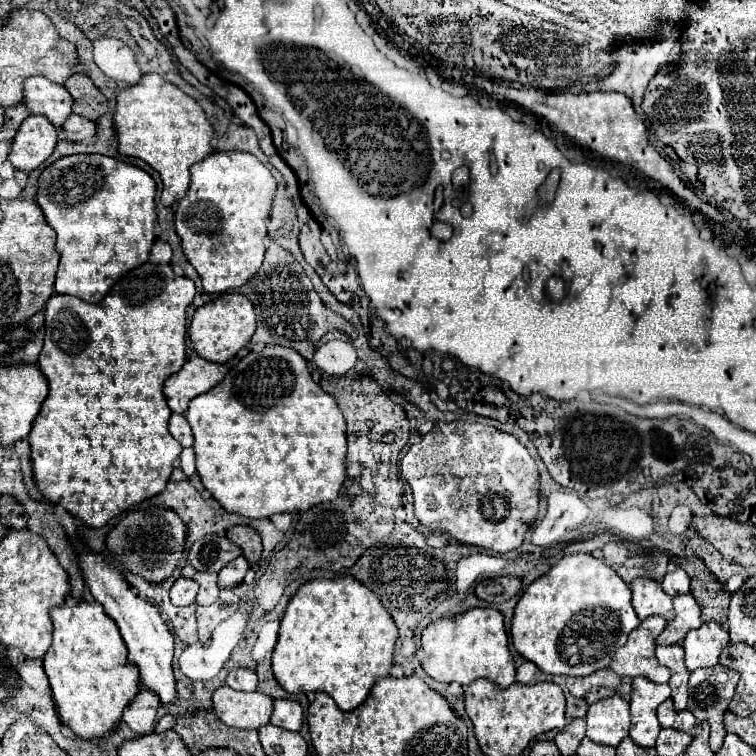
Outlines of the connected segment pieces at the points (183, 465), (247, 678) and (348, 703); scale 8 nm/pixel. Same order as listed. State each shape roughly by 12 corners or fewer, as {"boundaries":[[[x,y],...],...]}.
{"boundaries":[[[183,448],[179,468],[185,476],[195,474],[195,452]],[[249,668],[227,674],[227,686],[241,692],[257,690],[257,674]],[[353,576],[303,584],[271,666],[361,706],[399,630]]]}

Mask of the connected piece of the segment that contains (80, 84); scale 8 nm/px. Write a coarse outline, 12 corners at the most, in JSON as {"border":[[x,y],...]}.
{"border":[[77,72],[65,88],[75,114],[97,122],[107,98],[87,74]]}

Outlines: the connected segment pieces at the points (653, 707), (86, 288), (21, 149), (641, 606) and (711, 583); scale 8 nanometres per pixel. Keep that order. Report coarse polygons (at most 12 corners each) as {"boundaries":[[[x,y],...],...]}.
{"boundaries":[[[633,680],[631,732],[635,744],[653,748],[661,730],[657,708],[669,684]],[[101,154],[39,176],[55,292],[99,302],[147,262],[157,184]],[[29,116],[9,162],[39,168],[55,150],[57,130],[47,116]],[[655,580],[631,582],[633,608],[641,620],[675,618],[671,598]],[[675,558],[691,578],[701,620],[729,608],[731,594],[699,558]]]}

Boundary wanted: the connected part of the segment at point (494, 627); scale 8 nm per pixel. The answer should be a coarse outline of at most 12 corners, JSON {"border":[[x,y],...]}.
{"border":[[471,608],[431,622],[421,666],[437,682],[509,688],[503,614]]}

